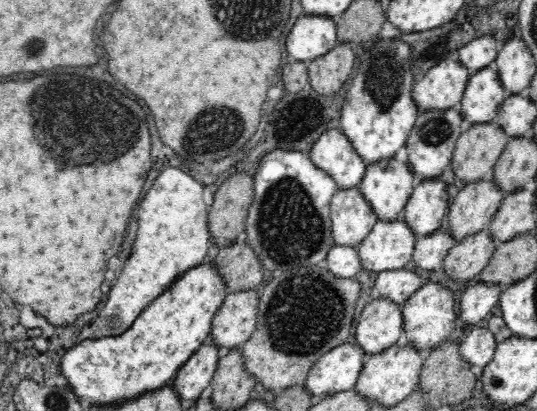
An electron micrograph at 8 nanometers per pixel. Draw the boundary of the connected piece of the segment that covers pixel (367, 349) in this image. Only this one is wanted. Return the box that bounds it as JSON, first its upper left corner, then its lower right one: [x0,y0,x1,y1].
[355,298,404,356]

